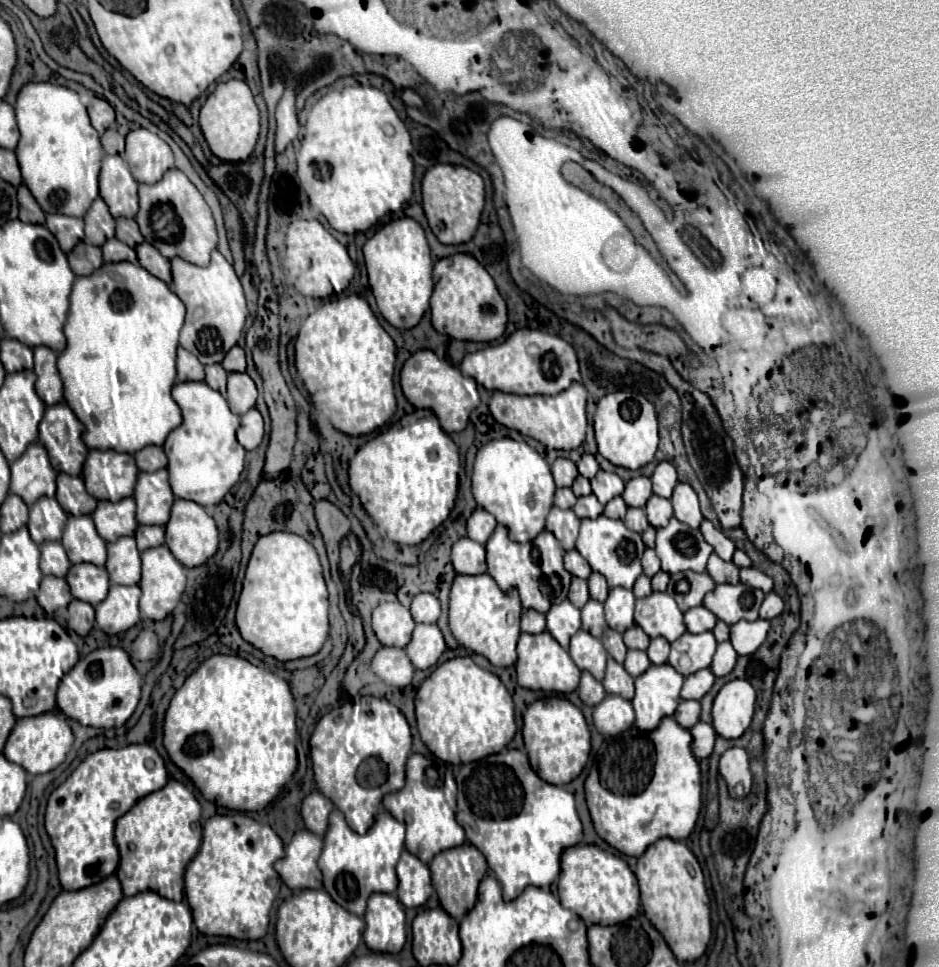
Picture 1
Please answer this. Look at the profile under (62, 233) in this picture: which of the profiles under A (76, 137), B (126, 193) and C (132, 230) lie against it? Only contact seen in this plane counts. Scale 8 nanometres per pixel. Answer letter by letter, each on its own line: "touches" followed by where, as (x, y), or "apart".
A: touches (64, 214)
B: apart
C: apart

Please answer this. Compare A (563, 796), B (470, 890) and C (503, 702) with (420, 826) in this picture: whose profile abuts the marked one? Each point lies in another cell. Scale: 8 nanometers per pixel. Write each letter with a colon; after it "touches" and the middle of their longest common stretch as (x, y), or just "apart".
A: touches (456, 806)
B: touches (446, 849)
C: touches (440, 759)

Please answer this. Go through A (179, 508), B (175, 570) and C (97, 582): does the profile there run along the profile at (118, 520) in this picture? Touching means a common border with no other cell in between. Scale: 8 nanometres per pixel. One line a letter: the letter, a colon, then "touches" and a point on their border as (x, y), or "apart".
A: apart
B: apart
C: apart

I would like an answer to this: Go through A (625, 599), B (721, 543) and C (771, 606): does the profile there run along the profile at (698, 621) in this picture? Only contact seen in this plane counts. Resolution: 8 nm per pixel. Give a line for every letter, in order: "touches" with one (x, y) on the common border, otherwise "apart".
A: apart
B: apart
C: apart

